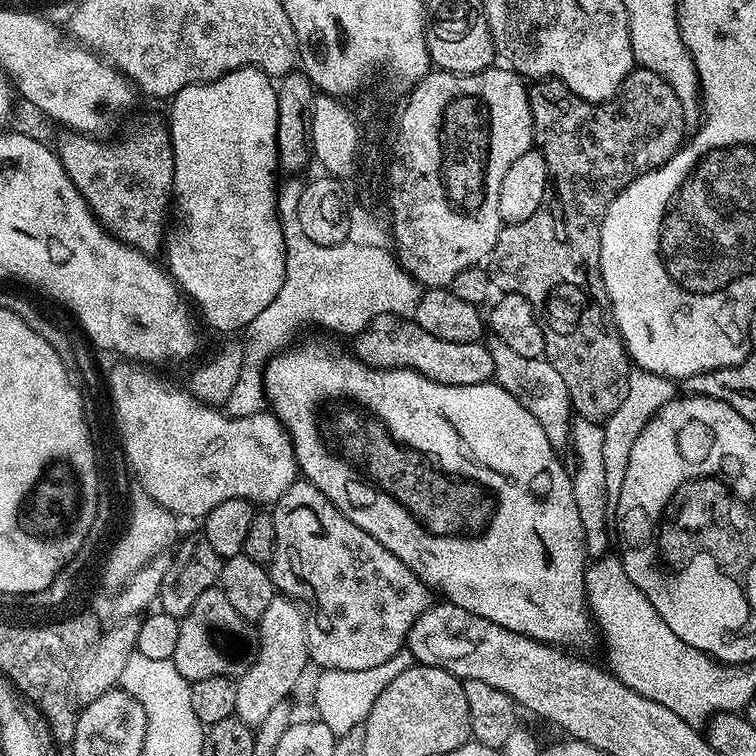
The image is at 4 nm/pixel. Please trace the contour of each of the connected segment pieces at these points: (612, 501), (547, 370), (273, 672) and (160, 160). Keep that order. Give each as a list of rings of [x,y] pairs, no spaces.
[[[633,367],[628,374],[626,400],[605,421],[603,425],[602,458],[605,463],[607,516],[610,520],[615,519],[618,501],[621,498],[622,483],[626,476],[626,468],[629,466],[630,452],[639,434],[649,424],[656,412],[662,406],[674,400],[678,394],[677,385],[665,376],[654,375],[653,372],[642,368]]]
[[[489,339],[487,345],[494,358],[495,383],[518,398],[518,402],[522,402],[522,406],[526,406],[526,410],[530,410],[530,414],[538,418],[542,430],[546,430],[546,438],[550,438],[550,446],[558,450],[567,449],[572,438],[574,413],[566,382],[562,382],[562,374],[554,370],[547,358],[522,358],[522,354],[510,350],[510,346],[506,346],[506,342],[501,340]]]
[[[277,594],[266,606],[266,614],[258,621],[258,647],[252,665],[245,668],[236,680],[236,719],[254,730],[265,721],[274,706],[285,703],[292,687],[300,680],[304,667],[309,667],[308,626],[306,612],[297,601]]]
[[[144,120],[141,124],[136,124],[128,133],[125,134],[121,140],[116,140],[113,144],[107,144],[107,139],[93,138],[91,136],[84,135],[83,132],[73,132],[71,130],[61,131],[60,141],[54,144],[54,151],[62,162],[62,166],[66,170],[66,174],[70,174],[70,182],[74,182],[74,186],[78,190],[78,194],[88,205],[90,210],[97,216],[101,224],[104,225],[107,231],[111,232],[116,239],[123,242],[123,244],[130,244],[132,247],[137,248],[139,252],[145,254],[156,254],[156,252],[165,247],[166,244],[166,223],[164,219],[169,219],[170,205],[173,203],[174,197],[172,195],[172,183],[174,182],[174,150],[172,149],[172,134],[167,123],[164,124],[160,120]]]

